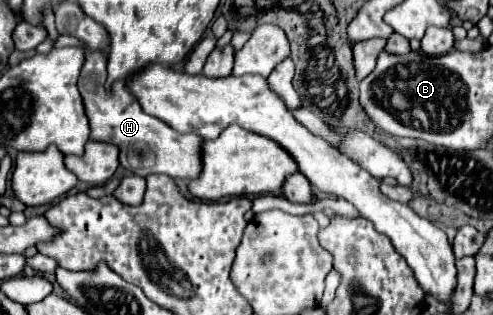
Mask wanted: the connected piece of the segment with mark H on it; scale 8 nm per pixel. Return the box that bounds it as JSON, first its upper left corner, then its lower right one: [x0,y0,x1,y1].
[79,51,203,181]

